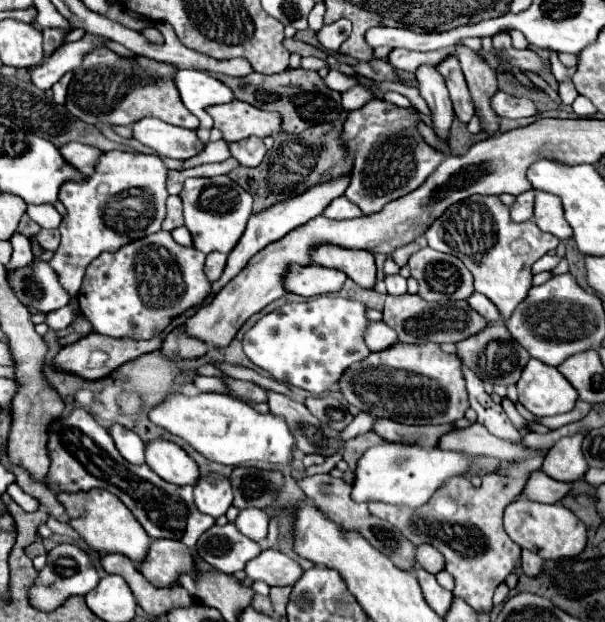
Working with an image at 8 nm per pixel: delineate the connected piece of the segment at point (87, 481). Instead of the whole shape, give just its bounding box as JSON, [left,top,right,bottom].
[48,409,214,547]

